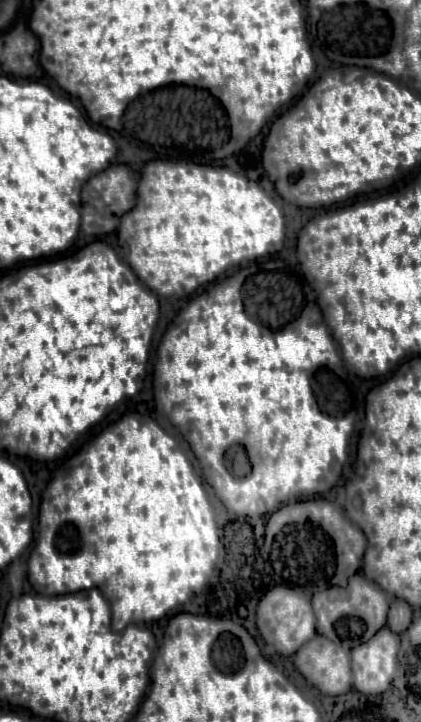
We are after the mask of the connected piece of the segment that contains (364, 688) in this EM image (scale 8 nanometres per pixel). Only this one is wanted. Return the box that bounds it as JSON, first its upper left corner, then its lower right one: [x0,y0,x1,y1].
[352,627,400,695]

